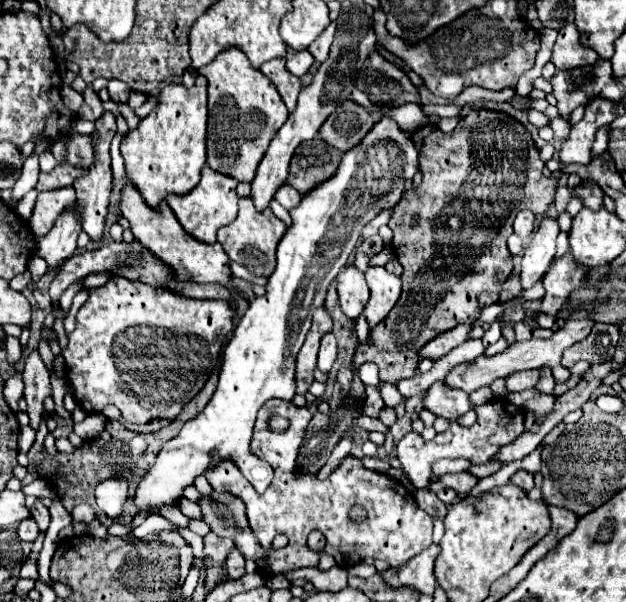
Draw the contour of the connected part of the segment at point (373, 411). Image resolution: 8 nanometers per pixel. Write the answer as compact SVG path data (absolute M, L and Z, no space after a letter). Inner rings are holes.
M380 382L378 386L366 386L366 402L364 402L364 414L378 418L378 412L384 408L384 400L380 398L380 388L384 386L384 382Z

